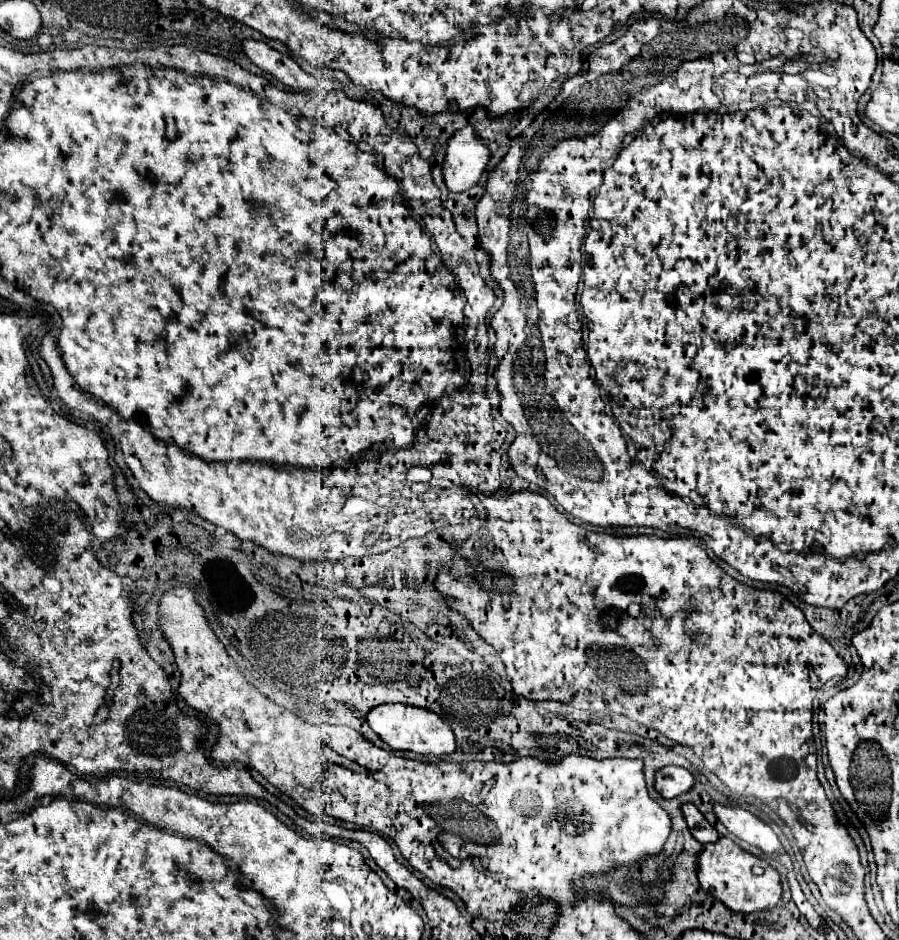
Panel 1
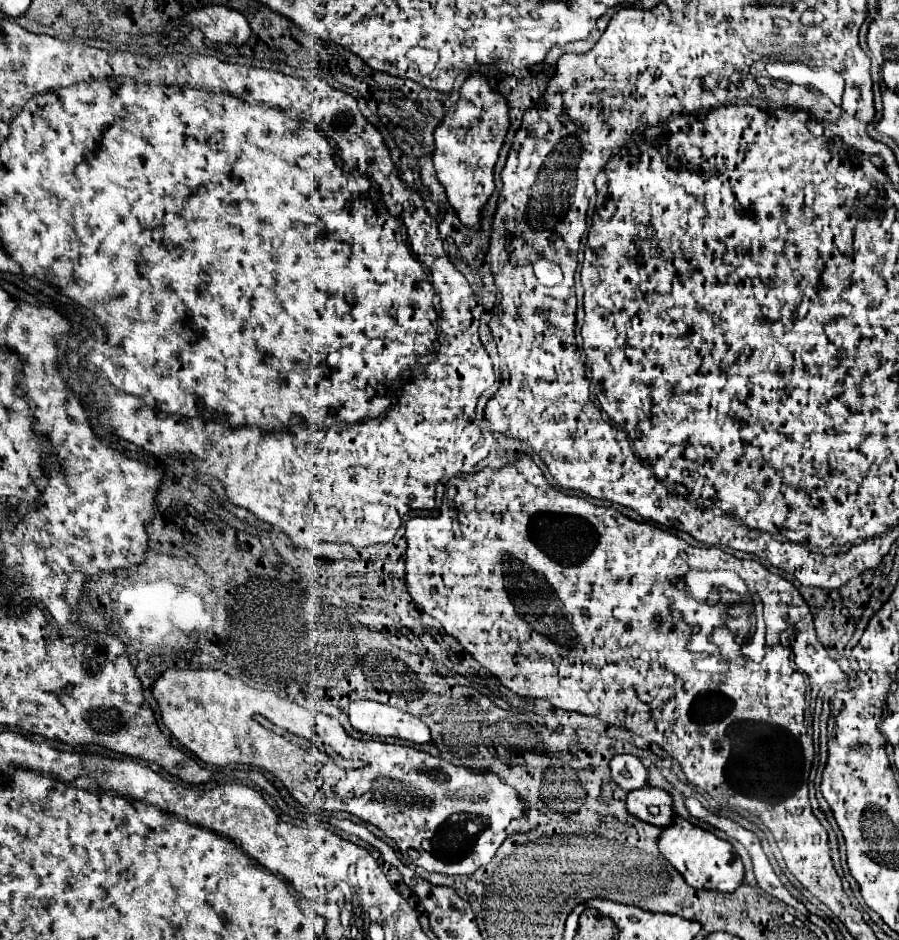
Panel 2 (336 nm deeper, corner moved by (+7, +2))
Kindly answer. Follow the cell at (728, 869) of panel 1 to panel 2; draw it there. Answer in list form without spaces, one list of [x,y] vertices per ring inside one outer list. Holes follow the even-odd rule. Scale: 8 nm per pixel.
[[[676,817],[674,827],[662,831],[658,847],[660,853],[678,869],[678,873],[694,889],[734,893],[744,881],[744,865],[742,859],[734,853],[734,847],[728,841],[718,839],[712,831],[706,831],[682,817]]]

